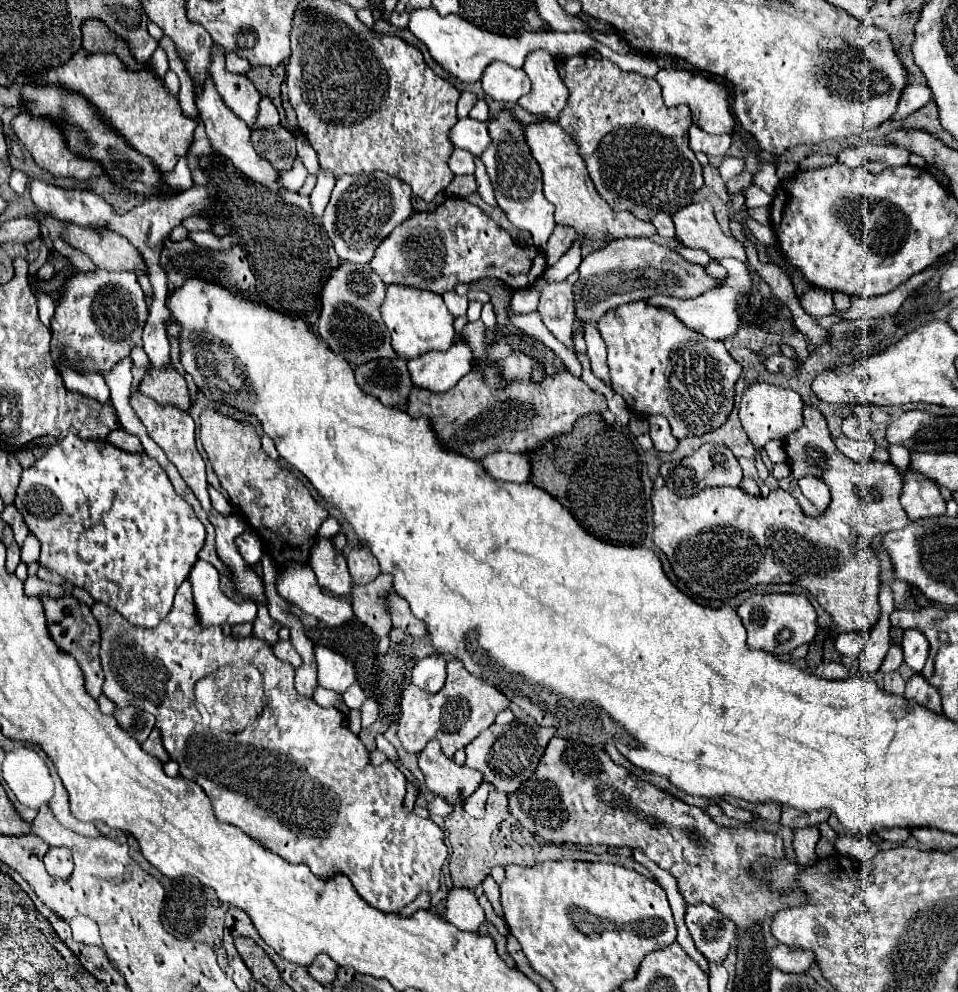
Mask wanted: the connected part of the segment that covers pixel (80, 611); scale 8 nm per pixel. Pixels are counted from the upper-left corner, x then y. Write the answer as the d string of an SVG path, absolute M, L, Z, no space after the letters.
M65 596L61 600L53 600L53 598L43 598L45 604L45 612L47 612L47 622L49 622L49 630L53 640L57 642L57 646L69 654L73 654L81 666L81 670L85 672L85 688L93 698L99 698L101 694L101 684L103 684L103 670L101 670L101 628L97 624L97 620L91 614L91 608L87 604L81 604L77 598L73 596Z

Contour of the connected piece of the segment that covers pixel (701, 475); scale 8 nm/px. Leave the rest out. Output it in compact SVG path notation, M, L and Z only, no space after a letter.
M707 442L703 444L693 456L683 458L679 462L663 462L661 464L661 476L665 480L665 486L675 492L677 496L689 498L695 492L701 492L705 488L713 488L713 486L737 486L743 480L743 470L735 458L735 454L723 446L723 444L715 444L715 442Z

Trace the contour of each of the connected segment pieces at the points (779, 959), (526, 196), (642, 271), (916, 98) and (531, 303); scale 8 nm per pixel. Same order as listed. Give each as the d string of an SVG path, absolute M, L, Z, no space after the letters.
M777 946L771 950L771 964L781 972L807 972L813 964L813 954L809 950L797 950L791 946Z
M501 112L489 122L489 132L493 142L481 154L481 160L491 178L497 204L503 208L513 226L517 226L519 230L529 230L533 234L535 246L541 246L541 250L545 250L547 240L555 228L553 206L545 200L541 192L541 170L539 164L533 160L529 146L525 144L523 124L513 120L507 112Z
M621 238L621 240L611 240L609 244L605 244L599 250L593 250L591 254L587 254L579 266L579 280L573 284L573 294L577 294L575 298L575 320L581 324L597 324L599 318L609 310L609 308L617 308L621 304L627 302L635 302L635 300L643 300L649 296L657 296L657 294L665 294L665 296L675 296L675 298L695 298L703 292L707 292L709 288L717 286L719 280L713 280L711 276L705 274L703 266L691 264L687 260L683 260L681 256L677 256L671 248L663 248L647 238Z
M909 82L907 88L903 90L903 96L901 96L901 100L899 100L897 112L893 114L893 120L895 120L895 122L905 120L905 118L911 116L915 110L919 110L921 106L925 106L929 100L931 100L931 90L929 90L927 86Z
M521 288L521 290L515 290L513 298L511 298L511 316L515 314L525 314L525 312L533 312L537 310L537 302L539 302L539 292L535 288Z

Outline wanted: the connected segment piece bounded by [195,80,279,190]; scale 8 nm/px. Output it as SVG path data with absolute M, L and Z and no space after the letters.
M205 80L205 84L201 84L201 92L195 92L195 104L197 104L197 110L201 110L201 122L205 124L205 130L207 130L207 136L209 136L209 142L211 142L213 150L227 156L235 168L239 168L241 172L245 172L253 180L261 182L269 190L277 190L279 188L279 184L277 184L277 174L279 172L275 168L271 168L271 164L267 160L263 160L255 154L255 150L251 146L251 140L249 140L249 136L251 136L249 126L241 118L237 118L223 104L221 96L215 90L213 80Z

